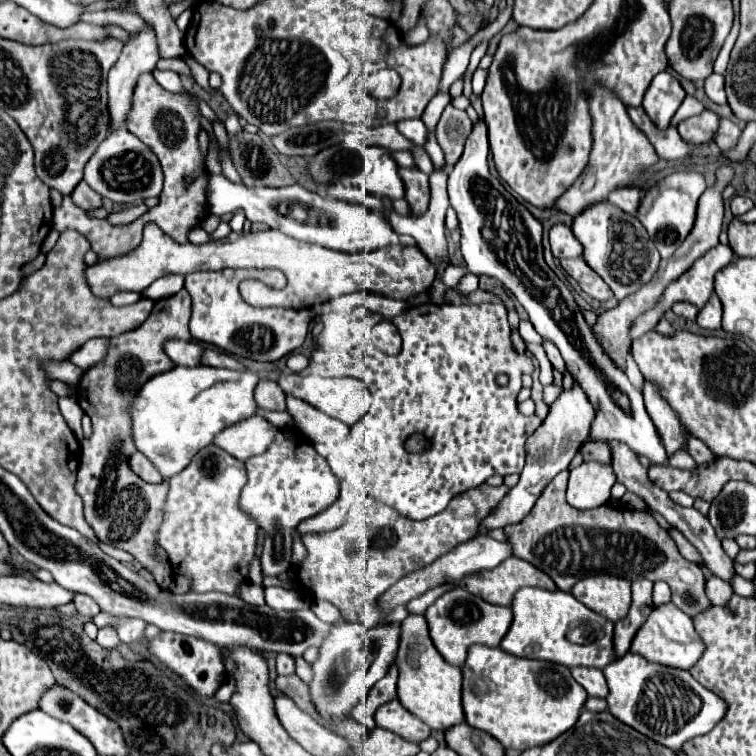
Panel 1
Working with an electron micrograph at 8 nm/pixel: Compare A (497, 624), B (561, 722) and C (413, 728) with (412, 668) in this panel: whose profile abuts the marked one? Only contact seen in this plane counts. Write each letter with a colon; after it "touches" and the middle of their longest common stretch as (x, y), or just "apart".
A: touches (436, 647)
B: touches (461, 694)
C: touches (414, 714)

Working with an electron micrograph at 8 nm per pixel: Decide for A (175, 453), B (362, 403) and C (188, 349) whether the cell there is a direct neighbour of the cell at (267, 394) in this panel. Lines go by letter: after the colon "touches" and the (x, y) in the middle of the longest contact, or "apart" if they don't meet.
A: touches (253, 394)
B: touches (280, 388)
C: apart

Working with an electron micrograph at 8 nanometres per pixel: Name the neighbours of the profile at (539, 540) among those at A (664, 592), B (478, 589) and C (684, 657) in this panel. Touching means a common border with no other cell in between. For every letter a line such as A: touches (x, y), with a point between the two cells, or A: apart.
A: touches (668, 585)
B: touches (538, 569)
C: touches (681, 610)

